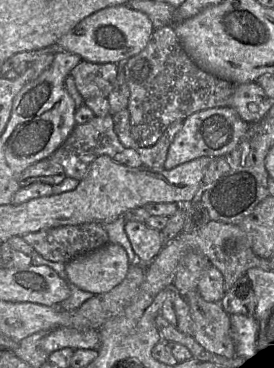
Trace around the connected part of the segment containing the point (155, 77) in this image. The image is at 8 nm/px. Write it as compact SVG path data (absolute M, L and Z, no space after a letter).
M174 26L155 29L146 47L123 63L123 70L130 90L130 133L139 147L153 146L175 121L205 109L230 106L236 88L199 68L182 47Z

